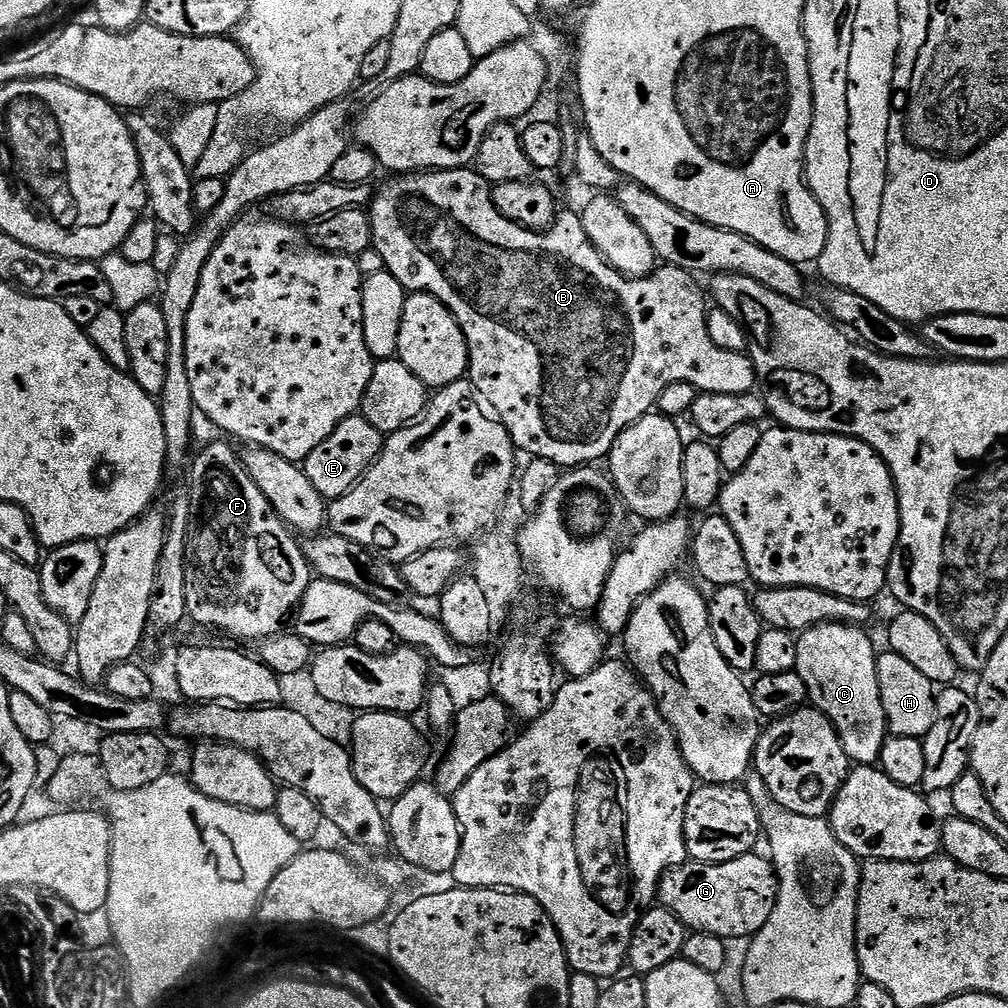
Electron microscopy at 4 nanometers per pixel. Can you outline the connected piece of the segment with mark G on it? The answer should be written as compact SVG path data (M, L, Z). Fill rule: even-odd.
M749 854L742 858L734 858L734 862L721 864L685 862L678 868L671 868L660 880L659 903L674 913L684 923L685 928L692 932L709 932L724 937L728 942L733 942L732 940L738 939L739 936L751 938L762 930L762 926L766 926L780 889L780 880L776 877L771 859L767 855L756 855Z

